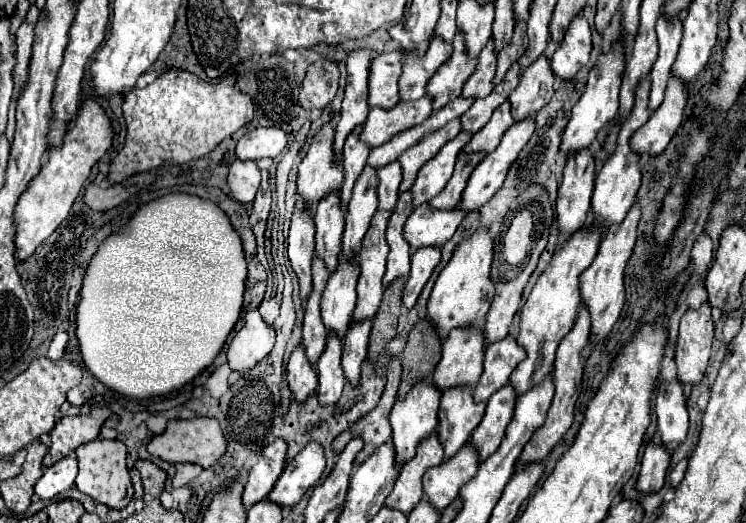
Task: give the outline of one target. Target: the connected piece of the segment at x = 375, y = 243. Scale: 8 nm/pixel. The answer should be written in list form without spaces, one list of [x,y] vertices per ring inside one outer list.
[[[377,211],[373,215],[371,227],[363,237],[361,249],[357,253],[357,261],[361,265],[361,275],[357,279],[357,307],[353,317],[357,321],[361,319],[373,319],[377,313],[377,307],[383,297],[383,273],[385,273],[385,261],[387,261],[387,241],[385,241],[385,227],[393,211]]]

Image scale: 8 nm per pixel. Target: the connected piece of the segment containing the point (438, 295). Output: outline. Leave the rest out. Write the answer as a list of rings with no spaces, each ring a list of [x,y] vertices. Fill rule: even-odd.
[[[477,229],[469,239],[463,239],[449,259],[449,263],[439,273],[429,303],[427,317],[435,325],[441,339],[449,335],[453,327],[479,323],[487,317],[489,305],[495,295],[495,285],[491,281],[491,261],[493,261],[493,241],[489,237],[489,229]]]

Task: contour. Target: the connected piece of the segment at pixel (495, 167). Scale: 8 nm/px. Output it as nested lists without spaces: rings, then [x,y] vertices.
[[[525,119],[525,121],[517,121],[503,133],[499,147],[475,167],[475,171],[467,181],[461,199],[461,209],[465,213],[489,201],[489,197],[493,197],[493,193],[503,185],[509,167],[515,163],[521,149],[531,139],[533,131],[535,131],[535,121]]]

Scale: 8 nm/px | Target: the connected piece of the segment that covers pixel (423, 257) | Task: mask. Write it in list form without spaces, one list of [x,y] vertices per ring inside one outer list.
[[[437,247],[433,249],[417,249],[411,257],[411,271],[409,271],[409,279],[405,283],[403,289],[403,305],[407,309],[411,309],[423,289],[423,285],[427,283],[427,279],[431,277],[435,265],[441,259],[441,251]]]

